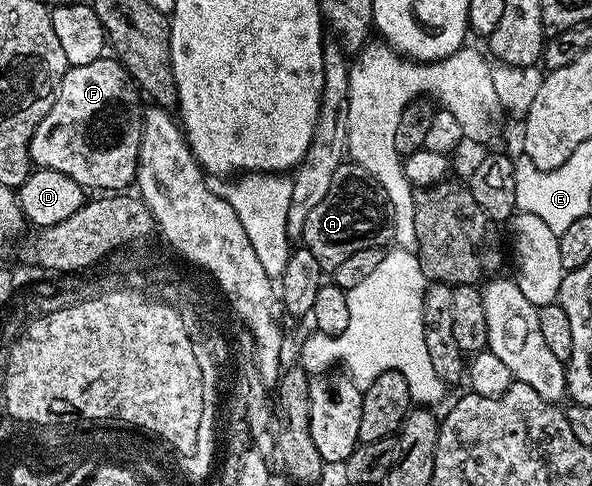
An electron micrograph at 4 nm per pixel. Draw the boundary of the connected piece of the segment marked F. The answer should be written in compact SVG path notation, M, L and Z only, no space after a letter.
M114 58L89 62L89 66L68 67L65 78L61 78L61 86L49 114L45 114L45 118L41 118L41 126L33 130L32 165L69 174L69 178L73 178L73 182L77 182L85 190L103 188L99 190L115 194L130 189L135 183L143 129L143 112L139 108L139 100L141 101L140 93L131 77Z

